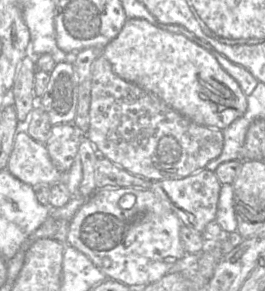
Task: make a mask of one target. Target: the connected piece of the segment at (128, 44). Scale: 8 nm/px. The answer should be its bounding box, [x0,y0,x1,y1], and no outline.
[102,19,247,131]

